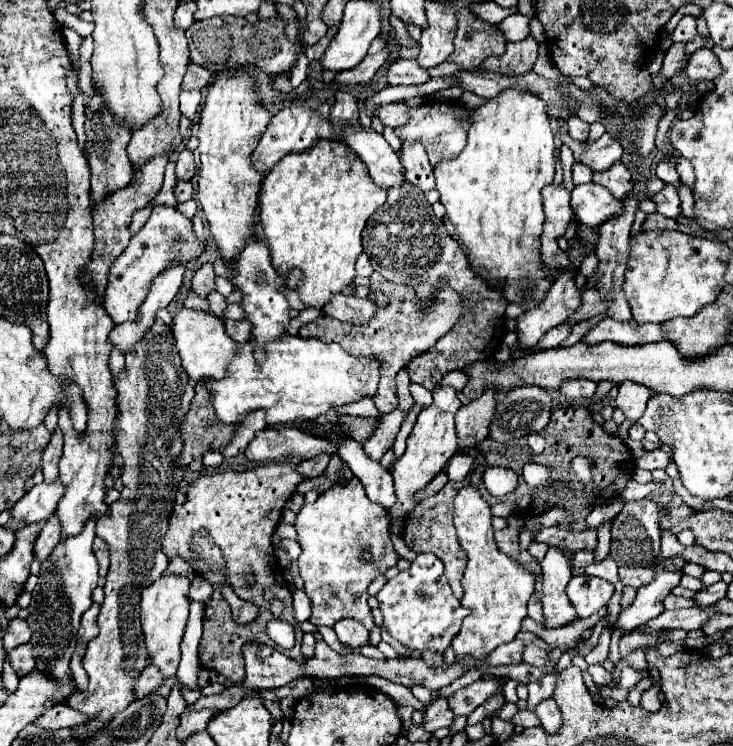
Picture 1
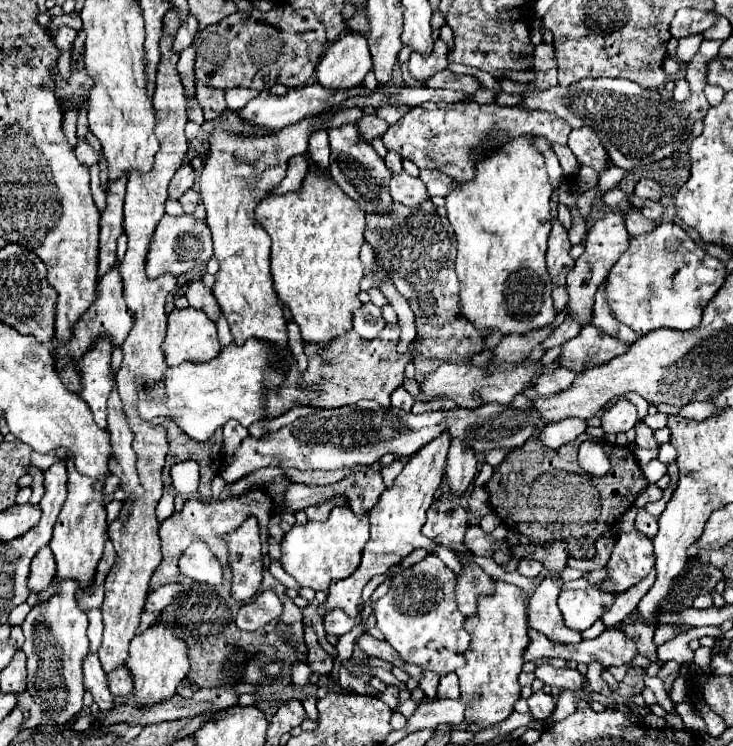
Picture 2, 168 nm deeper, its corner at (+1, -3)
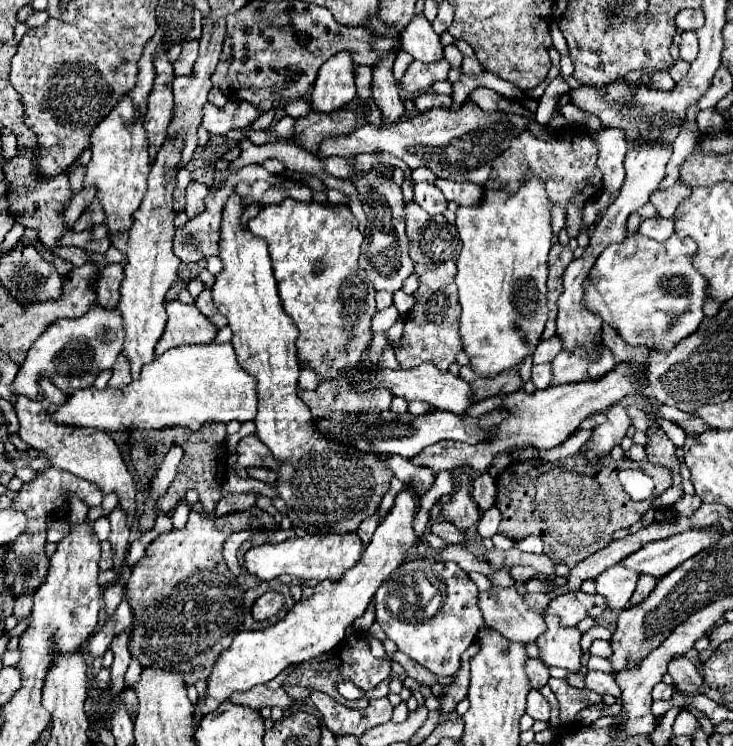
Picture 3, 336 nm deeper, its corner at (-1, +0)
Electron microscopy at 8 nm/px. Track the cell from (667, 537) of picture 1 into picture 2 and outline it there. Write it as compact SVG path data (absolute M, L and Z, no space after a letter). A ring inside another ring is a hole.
M652 570L646 578L642 578L638 584L634 584L630 590L622 592L616 596L614 604L604 612L604 616L600 618L606 626L616 626L622 618L626 618L626 614L634 612L640 598L646 594L646 590L650 590L650 586L654 584L654 578L656 578L656 572Z

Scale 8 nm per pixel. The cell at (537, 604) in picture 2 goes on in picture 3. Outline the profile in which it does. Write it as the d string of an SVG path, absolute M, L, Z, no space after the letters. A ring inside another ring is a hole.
M542 613L544 621L548 625L546 633L536 639L536 645L540 649L540 659L548 667L562 667L570 673L578 673L582 667L582 647L580 637L582 633L576 627L560 627L560 621L556 615Z

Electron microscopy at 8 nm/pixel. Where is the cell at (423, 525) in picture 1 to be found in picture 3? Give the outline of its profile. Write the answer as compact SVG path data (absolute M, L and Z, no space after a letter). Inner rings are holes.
M492 587L490 591L480 593L478 603L486 625L514 643L532 643L546 631L544 617L530 611L512 587Z

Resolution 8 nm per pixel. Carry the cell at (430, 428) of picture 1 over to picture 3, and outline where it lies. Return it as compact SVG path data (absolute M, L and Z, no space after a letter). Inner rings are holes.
M408 485L408 489L396 497L396 505L374 531L374 537L366 547L362 559L340 577L340 587L338 581L322 581L314 587L310 599L300 599L276 625L270 625L262 631L242 631L236 635L232 647L218 655L212 673L206 679L206 695L194 705L196 721L200 721L208 713L214 713L222 705L222 701L230 699L234 691L250 691L254 685L266 685L286 667L310 661L330 651L344 639L346 629L354 623L356 617L366 611L378 587L388 580L398 565L402 565L408 549L416 545L416 535L412 529L416 505L412 495L414 489Z

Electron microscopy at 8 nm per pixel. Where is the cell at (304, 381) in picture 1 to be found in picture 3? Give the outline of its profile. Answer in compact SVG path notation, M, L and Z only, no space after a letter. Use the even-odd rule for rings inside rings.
M180 345L174 349L168 349L162 353L158 359L154 359L150 365L142 369L142 375L138 381L132 381L126 387L104 387L96 389L86 387L86 389L76 389L72 395L68 395L66 403L54 405L48 409L48 415L54 423L58 425L72 425L72 427L96 427L106 433L114 431L130 431L130 429L164 429L164 427L188 427L192 431L198 431L206 421L248 421L256 417L256 391L254 391L256 379L248 375L234 351L232 345Z

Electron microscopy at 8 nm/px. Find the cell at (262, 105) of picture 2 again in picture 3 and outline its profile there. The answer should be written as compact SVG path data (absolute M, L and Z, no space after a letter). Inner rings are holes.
M228 101L224 107L212 103L204 105L202 127L212 135L226 135L232 129L248 127L260 113L244 101Z

